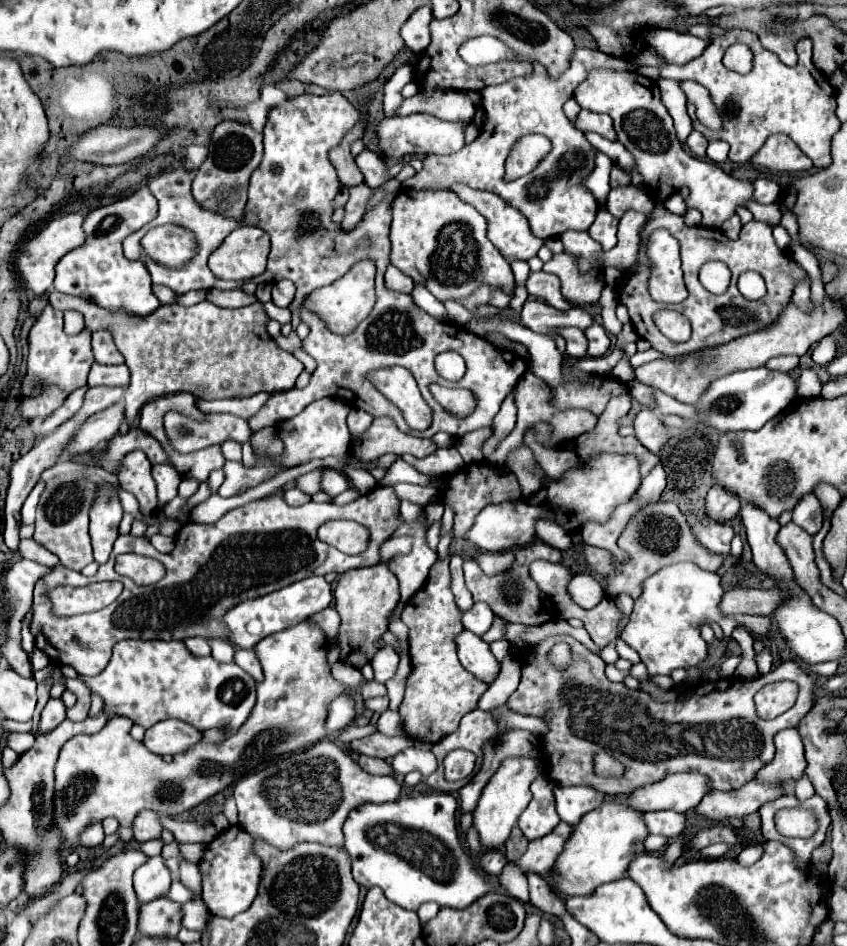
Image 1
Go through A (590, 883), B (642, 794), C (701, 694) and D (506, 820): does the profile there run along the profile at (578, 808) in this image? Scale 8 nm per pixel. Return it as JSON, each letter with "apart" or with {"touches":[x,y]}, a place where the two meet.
{"A":{"touches":[587,812]},"B":"apart","C":{"touches":[583,785]},"D":"apart"}

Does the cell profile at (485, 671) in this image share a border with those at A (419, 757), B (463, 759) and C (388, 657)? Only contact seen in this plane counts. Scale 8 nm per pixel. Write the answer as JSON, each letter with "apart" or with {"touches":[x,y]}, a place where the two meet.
{"A":"apart","B":"apart","C":"apart"}

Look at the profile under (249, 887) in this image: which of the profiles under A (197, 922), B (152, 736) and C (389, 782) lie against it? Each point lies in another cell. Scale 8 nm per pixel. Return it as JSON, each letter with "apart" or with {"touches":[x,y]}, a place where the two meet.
{"A":{"touches":[205,905]},"B":"apart","C":{"touches":[245,830]}}

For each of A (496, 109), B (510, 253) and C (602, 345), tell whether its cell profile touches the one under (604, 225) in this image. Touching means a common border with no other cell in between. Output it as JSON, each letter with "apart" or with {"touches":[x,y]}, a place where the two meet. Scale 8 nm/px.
{"A":{"touches":[594,220]},"B":"apart","C":"apart"}

